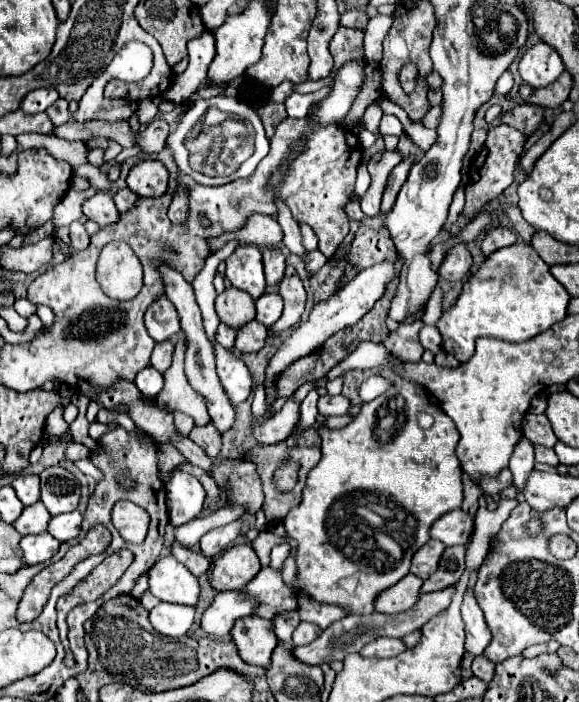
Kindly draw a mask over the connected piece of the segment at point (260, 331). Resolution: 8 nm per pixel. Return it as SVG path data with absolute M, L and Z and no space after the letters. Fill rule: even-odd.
M253 320L253 322L249 322L249 324L245 324L243 328L237 330L235 348L239 352L257 352L257 350L263 348L267 336L269 336L269 328L263 326L261 322Z

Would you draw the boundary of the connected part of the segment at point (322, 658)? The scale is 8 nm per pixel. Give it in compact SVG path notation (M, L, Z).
M455 584L453 588L443 588L441 592L429 592L429 594L421 594L417 604L411 608L411 610L405 610L405 612L399 612L395 616L385 616L385 614L379 614L379 612L373 612L369 616L357 616L357 614L349 614L345 616L343 620L337 620L333 622L329 628L323 630L323 634L307 644L307 646L297 646L293 650L293 654L301 660L301 662L307 662L307 664L323 664L323 662L333 662L333 660L343 660L349 652L359 652L367 642L379 638L379 636L393 636L393 638L403 638L415 630L419 630L423 624L427 624L433 616L441 614L443 610L449 608L451 604L451 596L455 594Z

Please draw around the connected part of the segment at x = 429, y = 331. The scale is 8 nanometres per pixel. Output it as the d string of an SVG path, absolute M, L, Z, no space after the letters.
M423 326L421 332L419 332L419 338L421 338L421 344L425 350L431 350L433 354L439 352L441 348L441 334L437 332L435 326Z

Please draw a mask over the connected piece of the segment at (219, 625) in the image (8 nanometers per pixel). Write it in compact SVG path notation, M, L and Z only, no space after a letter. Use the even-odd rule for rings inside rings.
M219 592L209 608L203 612L201 628L209 636L223 638L231 632L235 620L253 614L255 606L257 604L241 592Z

